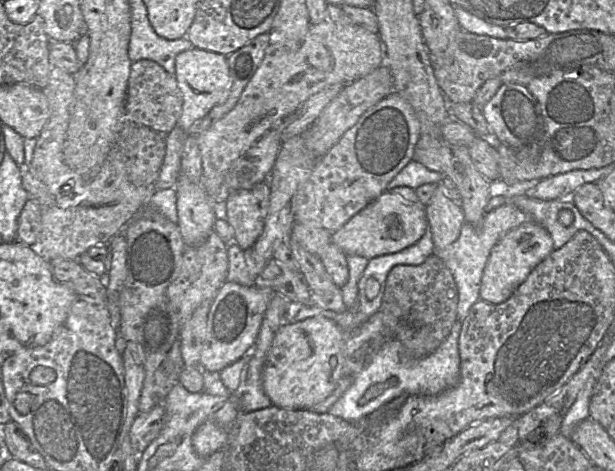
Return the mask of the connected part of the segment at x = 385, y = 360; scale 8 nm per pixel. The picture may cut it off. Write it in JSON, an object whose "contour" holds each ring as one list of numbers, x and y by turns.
{"contour":[[456,321,440,346,421,359,411,358,396,338,385,340,327,413,343,420,358,420,402,394,436,395,454,387,460,380,458,339,461,329,462,323]]}

